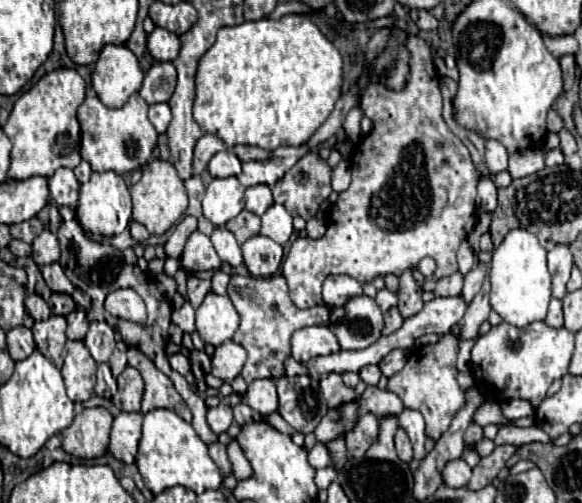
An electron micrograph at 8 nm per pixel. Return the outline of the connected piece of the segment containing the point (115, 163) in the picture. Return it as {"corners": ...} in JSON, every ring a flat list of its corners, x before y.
{"corners":[[132,94,130,100,118,108,106,108,96,96,86,98,78,108,80,122,80,156,86,160,94,172,112,170,116,174,128,174,148,164,152,150,156,148,158,132,148,120,148,104,140,94]]}

